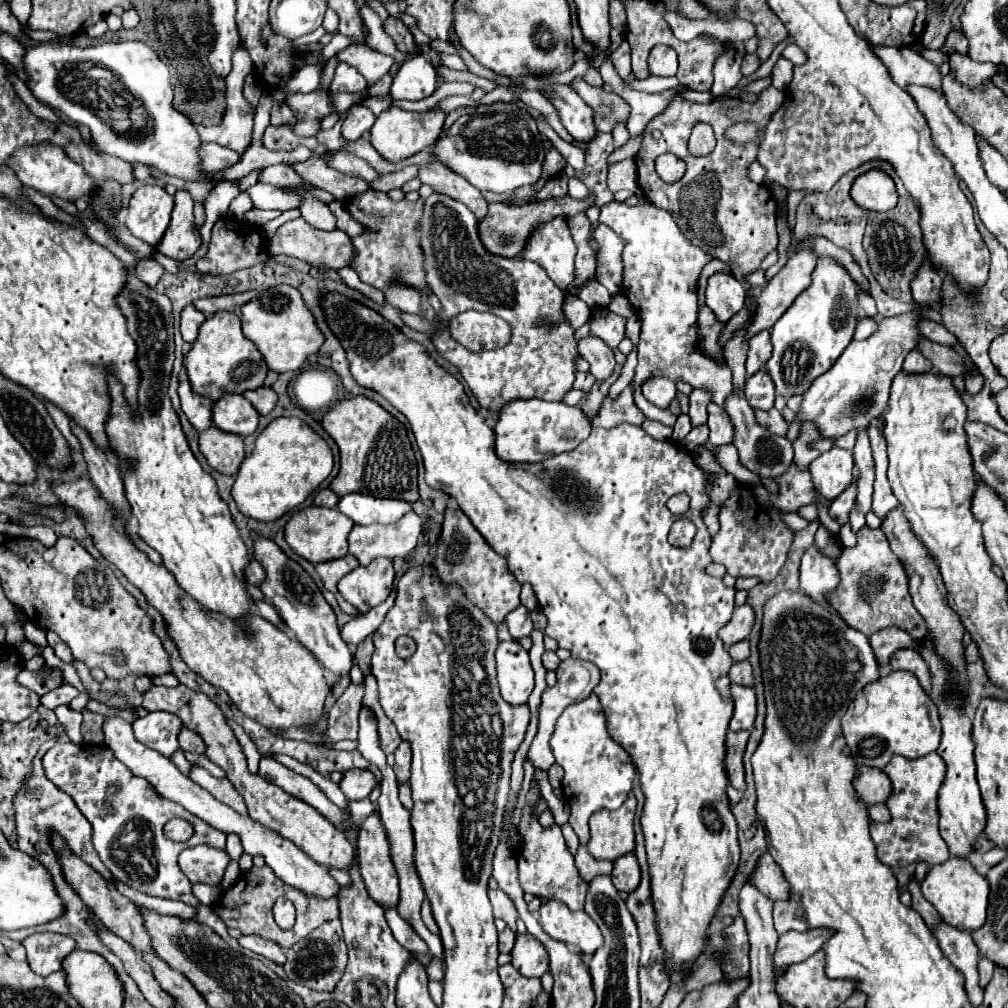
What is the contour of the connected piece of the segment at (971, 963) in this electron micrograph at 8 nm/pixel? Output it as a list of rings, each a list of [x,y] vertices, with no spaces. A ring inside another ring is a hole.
[[[946,923],[938,925],[932,933],[938,939],[942,953],[952,961],[954,967],[958,967],[964,973],[964,977],[966,977],[966,991],[968,991],[970,1003],[974,1007],[978,1007],[982,1003],[984,989],[978,985],[976,963],[978,963],[980,957],[978,957],[978,947],[974,945],[970,933],[954,929],[954,927],[946,925]]]

